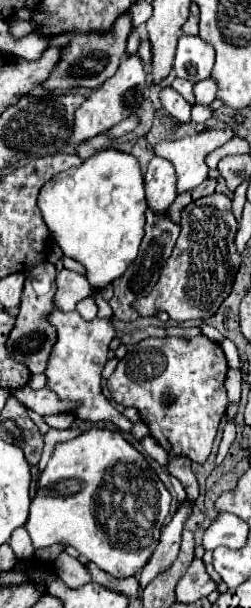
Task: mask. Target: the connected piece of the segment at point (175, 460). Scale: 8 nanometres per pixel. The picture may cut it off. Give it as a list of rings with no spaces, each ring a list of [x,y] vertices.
[[[169,457],[167,471],[185,485],[185,491],[187,491],[189,499],[195,501],[199,489],[197,489],[197,479],[195,479],[195,475],[191,471],[191,461],[183,459],[183,457]]]

